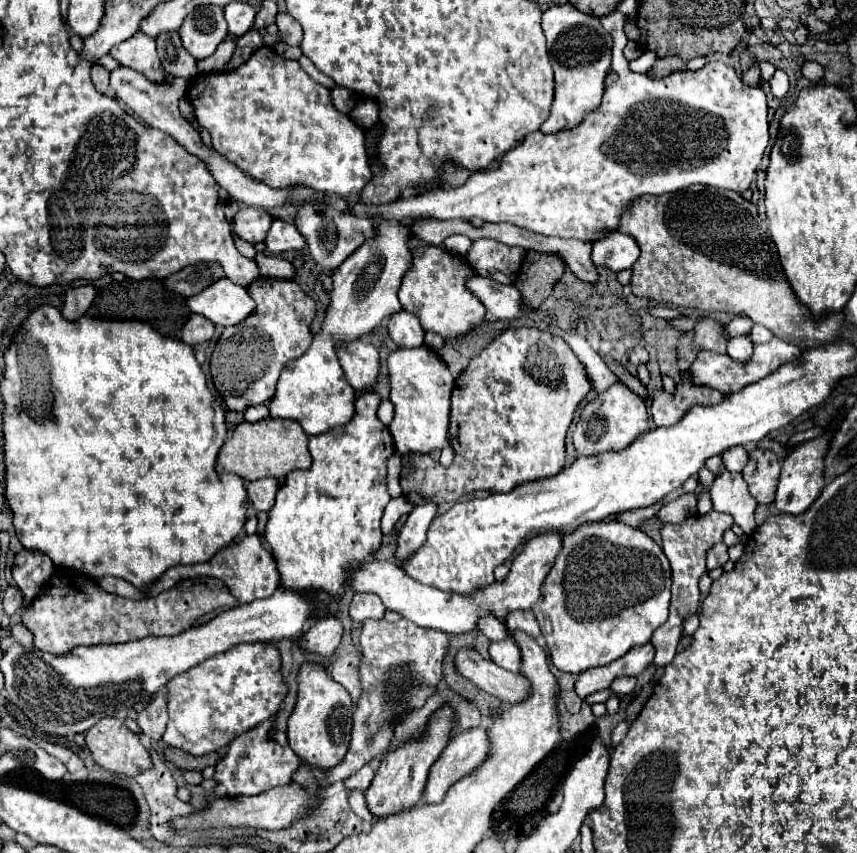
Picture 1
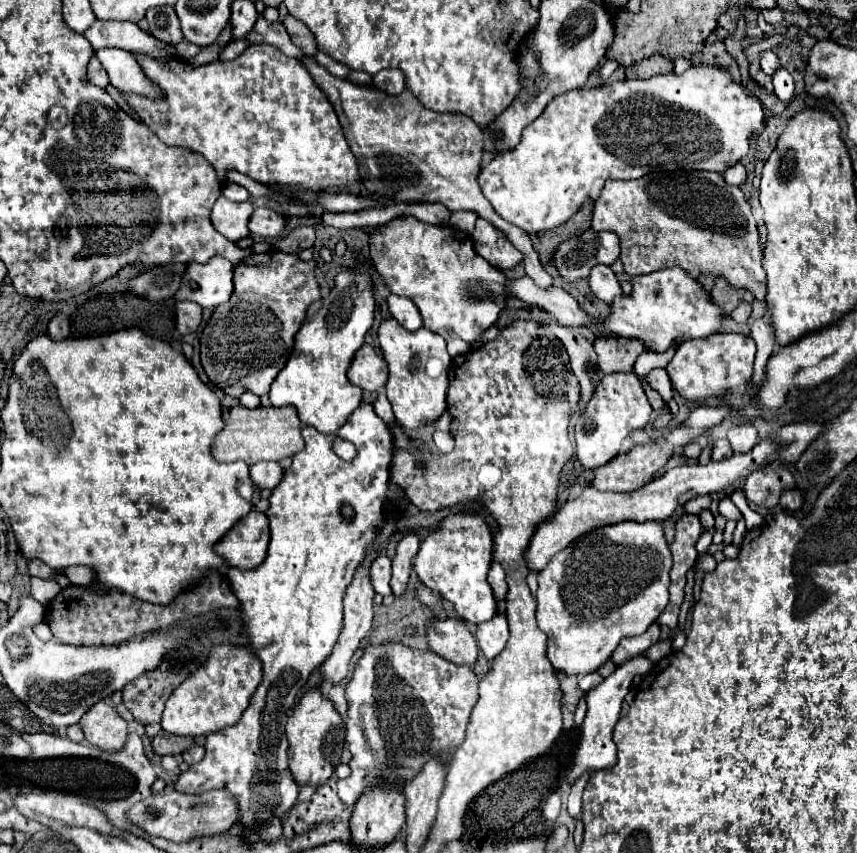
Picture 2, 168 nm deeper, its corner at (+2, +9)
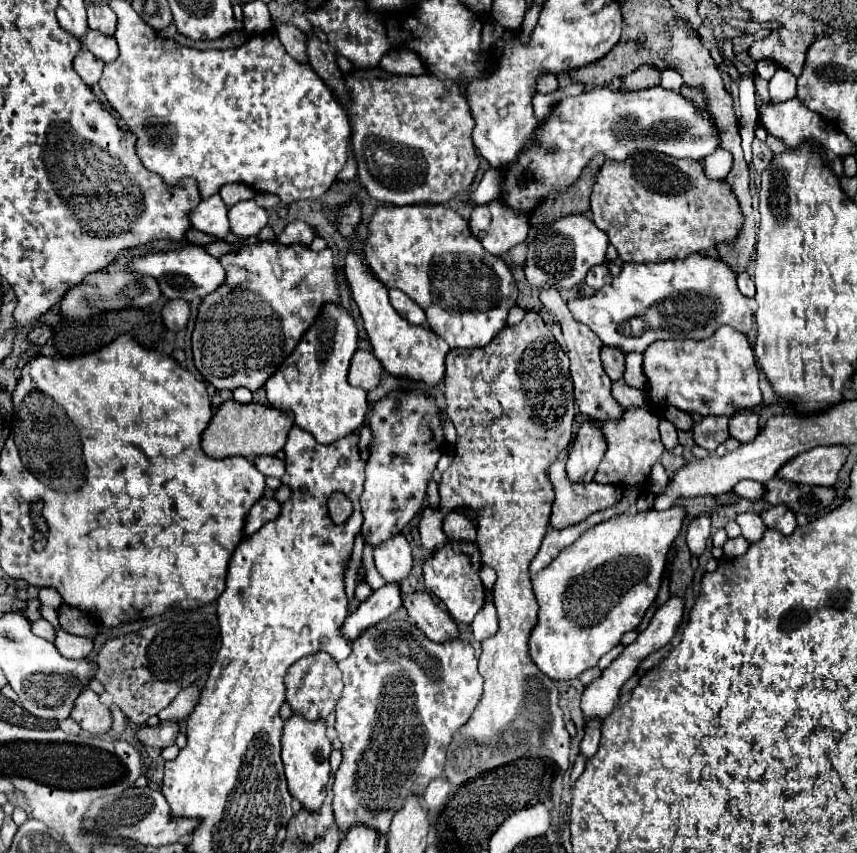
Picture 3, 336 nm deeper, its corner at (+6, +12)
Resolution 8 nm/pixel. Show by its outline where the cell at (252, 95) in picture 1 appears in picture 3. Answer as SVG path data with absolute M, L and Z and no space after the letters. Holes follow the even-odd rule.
M108 2L108 4L118 16L118 30L114 32L114 38L118 42L120 56L116 58L116 62L104 68L104 74L98 84L102 92L106 94L110 106L126 120L126 126L130 128L130 132L138 136L138 156L144 162L144 166L148 166L150 172L160 174L168 184L176 184L184 176L196 178L202 198L210 198L228 182L244 182L252 186L256 192L276 194L284 204L292 204L302 198L320 198L330 188L330 184L336 180L336 174L348 162L350 124L348 124L346 110L334 100L334 92L322 82L322 78L314 74L314 70L308 64L300 64L294 58L290 58L280 38L272 30L252 36L242 46L232 48L232 50L196 50L196 48L186 48L186 46L176 44L174 40L158 36L158 32L146 26L146 22L134 12L134 8L128 2Z

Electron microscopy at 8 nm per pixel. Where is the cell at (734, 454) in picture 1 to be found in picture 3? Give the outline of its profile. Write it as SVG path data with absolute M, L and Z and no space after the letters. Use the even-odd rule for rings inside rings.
M738 412L730 418L730 436L742 444L754 440L758 430L758 414L754 412Z

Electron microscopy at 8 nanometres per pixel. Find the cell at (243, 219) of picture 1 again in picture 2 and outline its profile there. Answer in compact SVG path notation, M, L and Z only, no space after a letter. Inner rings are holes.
M220 197L212 207L212 223L218 233L222 233L230 241L238 241L248 237L248 219L254 211L250 201L246 203L232 203L226 197Z

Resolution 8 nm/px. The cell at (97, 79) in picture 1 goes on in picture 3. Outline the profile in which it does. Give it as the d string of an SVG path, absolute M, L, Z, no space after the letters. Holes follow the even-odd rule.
M82 48L76 58L74 58L74 70L78 72L78 76L88 84L88 86L94 86L100 76L102 76L102 70L104 70L104 62L94 58L94 54L90 54L90 50Z

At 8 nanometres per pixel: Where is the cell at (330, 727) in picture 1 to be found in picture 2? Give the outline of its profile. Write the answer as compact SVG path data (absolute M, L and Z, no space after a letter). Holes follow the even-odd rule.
M320 689L308 691L298 705L294 705L294 713L286 723L288 737L288 761L292 777L298 785L324 785L334 769L340 765L340 755L344 749L344 721L334 709L332 701L324 699Z

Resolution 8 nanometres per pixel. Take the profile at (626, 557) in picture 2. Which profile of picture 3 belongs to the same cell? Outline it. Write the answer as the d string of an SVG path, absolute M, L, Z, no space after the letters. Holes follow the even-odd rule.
M672 506L664 512L636 512L620 514L586 530L570 548L564 548L534 580L534 594L538 600L538 624L530 636L530 656L534 664L552 680L572 680L584 670L594 668L598 660L620 644L624 632L636 630L646 610L656 600L660 580L666 568L666 558L674 538L680 532L684 510Z

